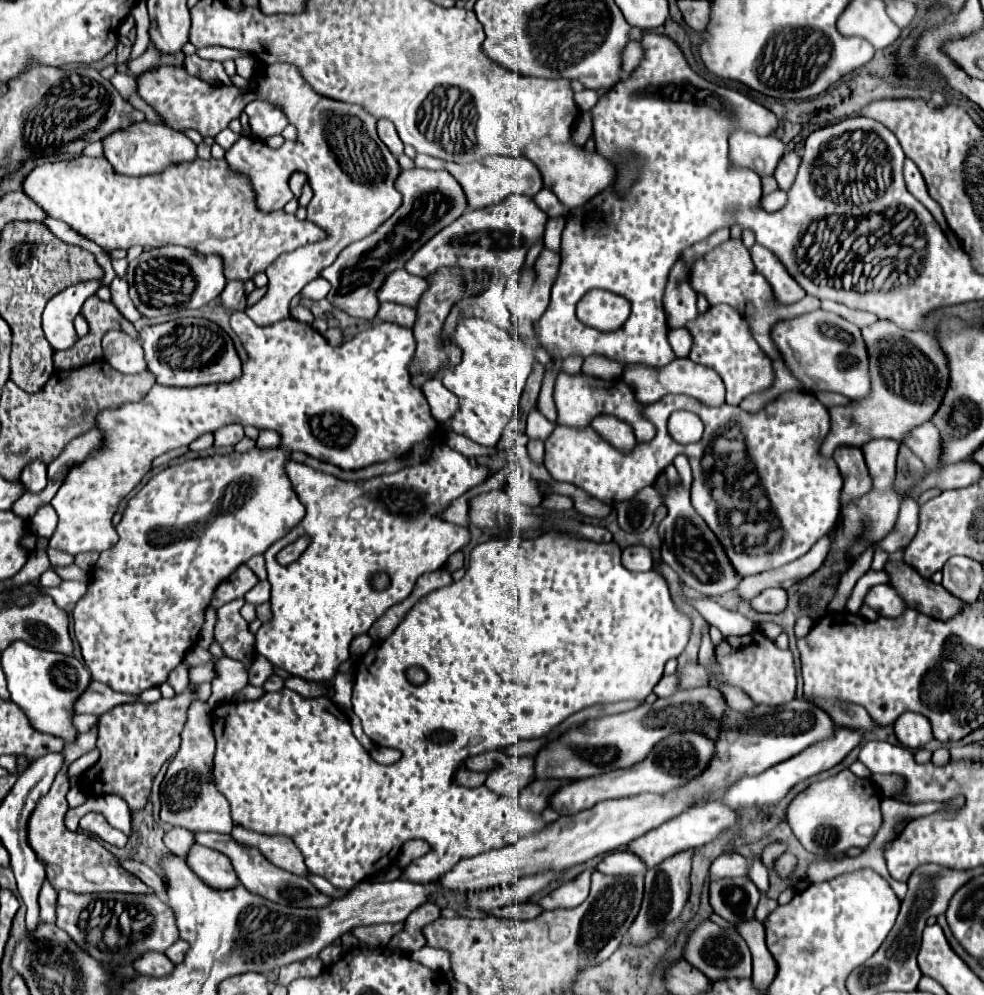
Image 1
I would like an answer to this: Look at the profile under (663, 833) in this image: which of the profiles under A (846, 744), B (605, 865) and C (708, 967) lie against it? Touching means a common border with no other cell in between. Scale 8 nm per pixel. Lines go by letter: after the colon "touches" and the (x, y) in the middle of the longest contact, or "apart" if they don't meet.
A: touches (726, 805)
B: touches (637, 857)
C: apart

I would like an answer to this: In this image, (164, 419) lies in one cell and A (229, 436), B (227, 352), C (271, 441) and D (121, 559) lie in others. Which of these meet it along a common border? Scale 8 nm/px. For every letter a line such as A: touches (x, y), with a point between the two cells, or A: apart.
A: touches (230, 424)
B: touches (202, 384)
C: touches (275, 432)
D: touches (115, 543)

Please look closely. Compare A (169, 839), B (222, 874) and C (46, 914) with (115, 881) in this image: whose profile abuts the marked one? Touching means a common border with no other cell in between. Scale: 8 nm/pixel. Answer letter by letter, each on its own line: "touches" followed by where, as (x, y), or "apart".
A: apart
B: apart
C: touches (51, 883)

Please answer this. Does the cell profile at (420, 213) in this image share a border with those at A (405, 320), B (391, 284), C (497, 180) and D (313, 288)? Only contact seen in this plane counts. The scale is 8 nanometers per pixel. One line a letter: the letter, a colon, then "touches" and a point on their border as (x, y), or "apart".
A: touches (377, 312)
B: touches (383, 283)
C: touches (458, 183)
D: touches (329, 284)

